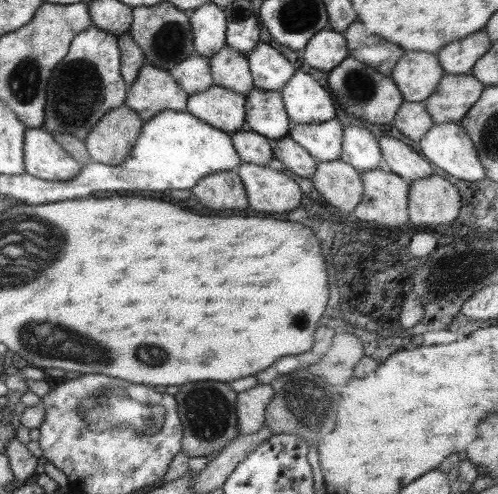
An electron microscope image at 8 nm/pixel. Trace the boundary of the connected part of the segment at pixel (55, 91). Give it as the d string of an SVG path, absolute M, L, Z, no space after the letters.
M93 25L77 33L65 58L51 70L41 127L49 134L68 133L79 140L85 139L105 113L124 103L127 85L120 76L120 59L116 36Z

